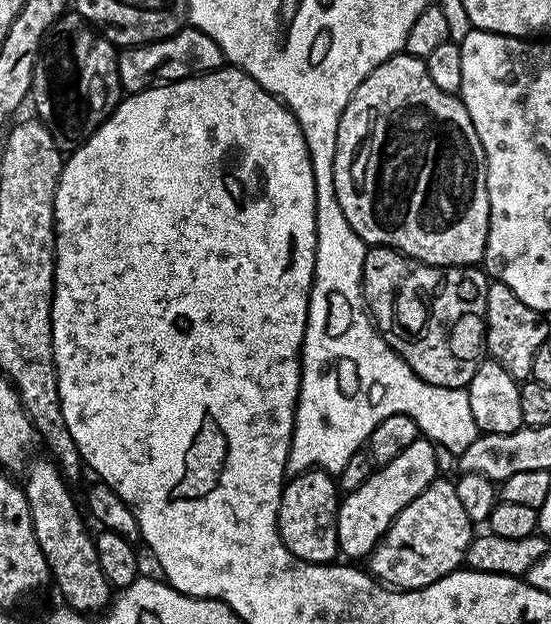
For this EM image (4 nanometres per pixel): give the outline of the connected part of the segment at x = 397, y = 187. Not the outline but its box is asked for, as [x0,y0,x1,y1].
[333,54,489,268]

